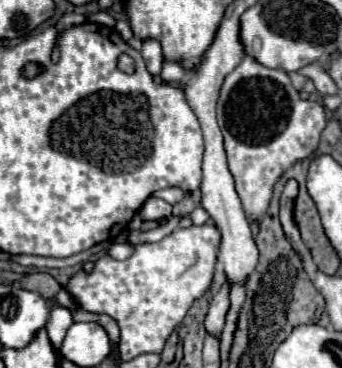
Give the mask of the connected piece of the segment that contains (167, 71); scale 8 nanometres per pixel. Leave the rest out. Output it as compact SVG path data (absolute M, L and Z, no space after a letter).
M167 60L163 64L161 78L163 78L163 82L181 82L183 80L183 74L187 74L187 72L189 70L179 60Z

